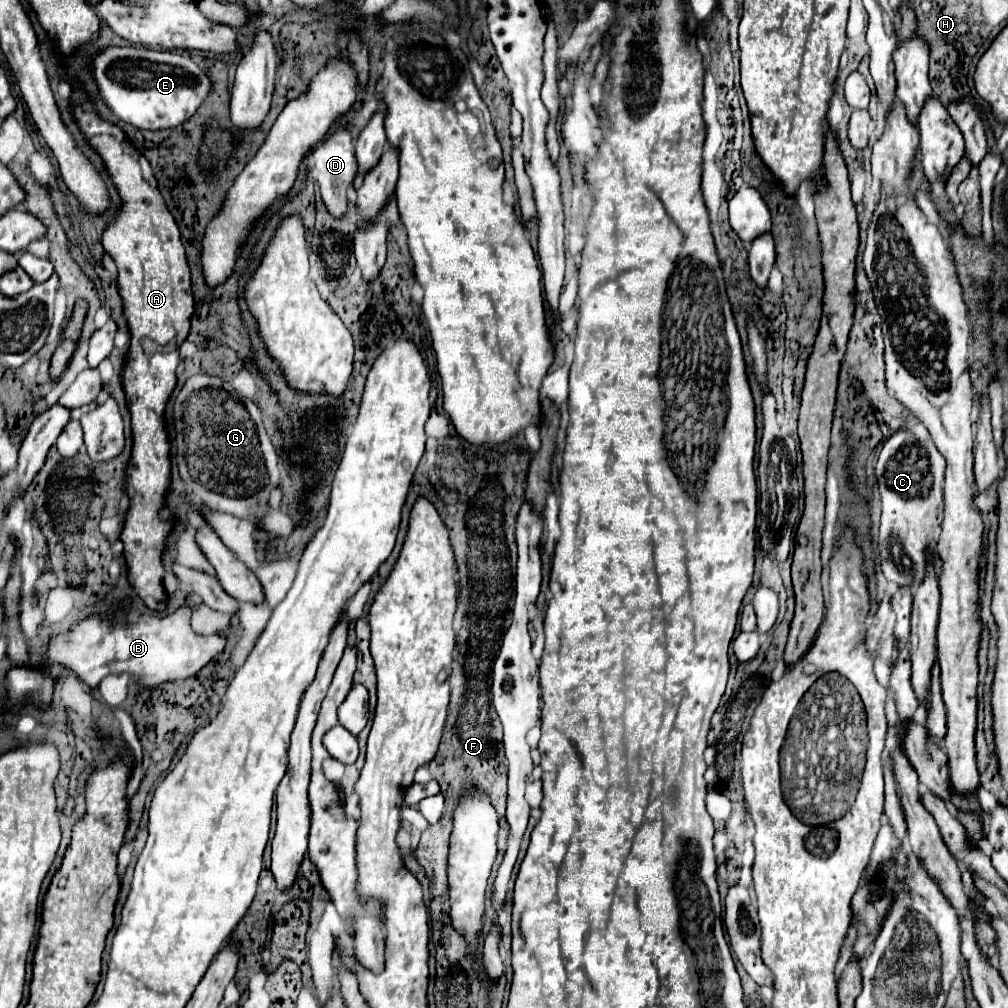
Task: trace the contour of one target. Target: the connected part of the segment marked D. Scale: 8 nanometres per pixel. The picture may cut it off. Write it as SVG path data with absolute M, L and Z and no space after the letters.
M336 130L332 136L328 136L318 148L312 152L312 172L314 180L320 186L322 200L326 204L326 210L334 218L342 218L348 212L348 188L358 186L358 162L356 162L356 152L354 152L354 142L352 134L348 130Z

